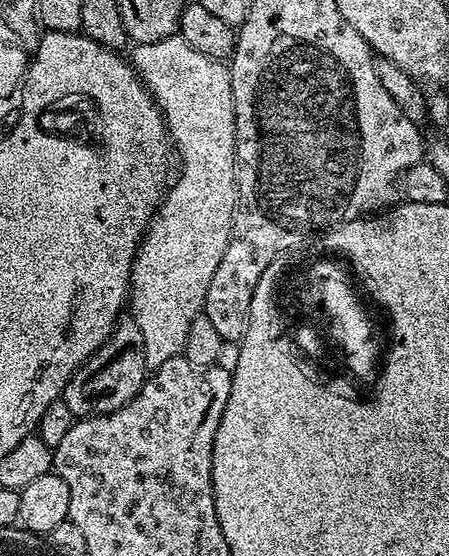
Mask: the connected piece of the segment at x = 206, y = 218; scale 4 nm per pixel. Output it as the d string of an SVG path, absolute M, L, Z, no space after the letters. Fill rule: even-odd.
M182 34L161 38L161 42L135 44L130 52L129 63L162 112L178 160L177 177L168 187L163 203L155 209L151 225L144 232L143 241L139 243L135 260L131 263L129 312L141 329L148 369L154 370L182 353L185 338L189 338L189 326L193 326L202 313L209 282L213 282L213 274L229 246L237 203L235 107L230 67L222 59L193 50Z

